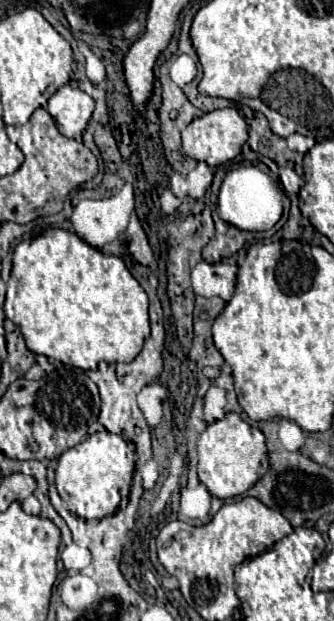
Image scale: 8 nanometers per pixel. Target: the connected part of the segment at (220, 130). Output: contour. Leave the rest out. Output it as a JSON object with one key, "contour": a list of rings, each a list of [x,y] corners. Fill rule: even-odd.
{"contour":[[[214,109],[210,113],[204,113],[202,117],[196,117],[182,131],[182,151],[196,161],[204,161],[210,167],[218,167],[232,161],[240,153],[246,139],[248,139],[248,125],[236,109]]]}

